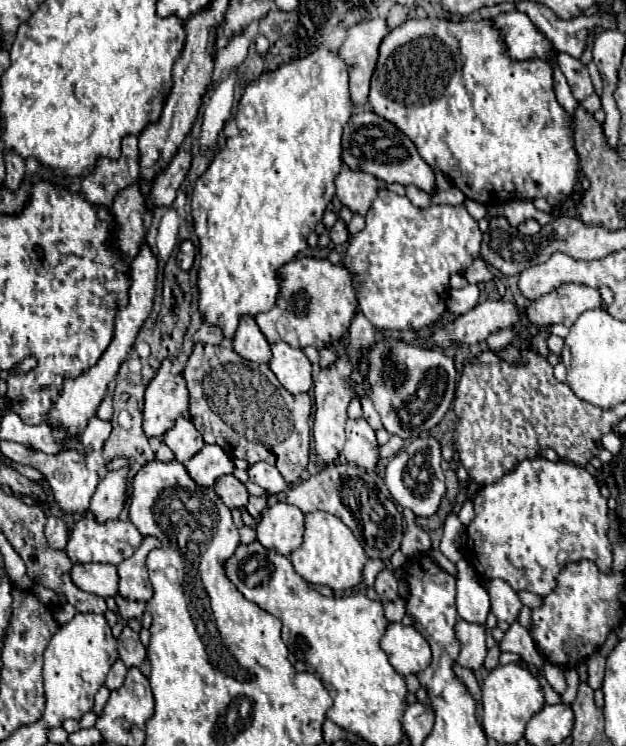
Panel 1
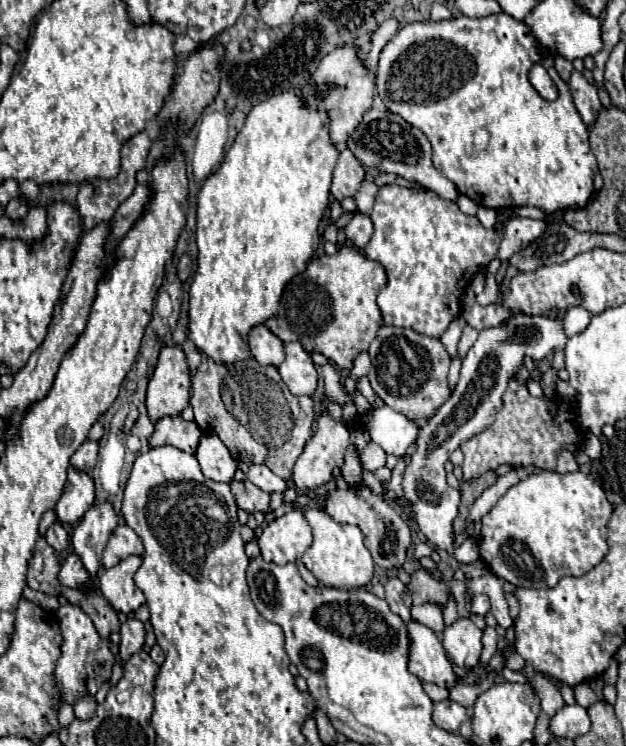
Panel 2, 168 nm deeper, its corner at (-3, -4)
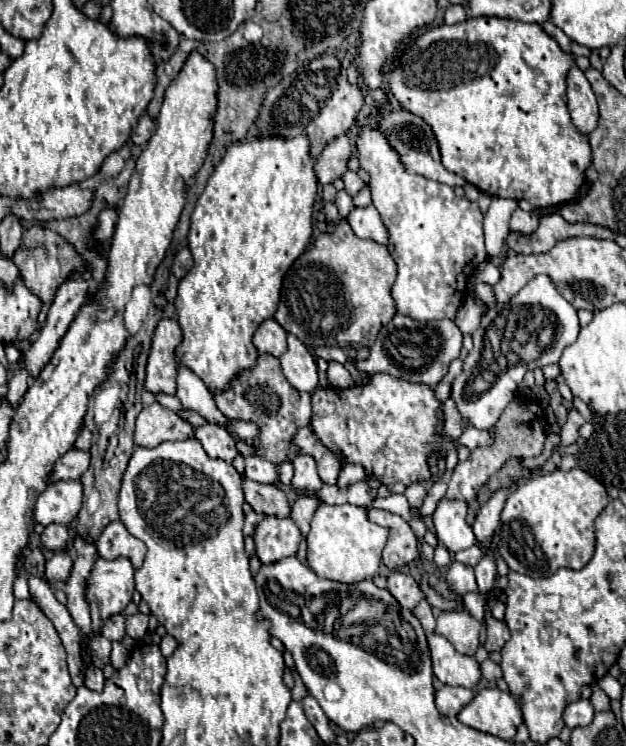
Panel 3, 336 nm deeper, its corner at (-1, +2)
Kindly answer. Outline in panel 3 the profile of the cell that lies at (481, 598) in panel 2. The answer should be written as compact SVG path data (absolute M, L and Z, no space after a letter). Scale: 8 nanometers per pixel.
M484 554L480 564L474 568L474 572L476 572L476 580L478 580L478 592L480 594L490 592L492 586L494 586L494 580L496 580L494 554Z

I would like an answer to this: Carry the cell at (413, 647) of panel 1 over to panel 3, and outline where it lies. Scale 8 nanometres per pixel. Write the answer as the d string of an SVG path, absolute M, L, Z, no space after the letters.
M428 634L428 648L434 676L448 686L474 688L480 680L480 664L472 656L462 656L440 634Z

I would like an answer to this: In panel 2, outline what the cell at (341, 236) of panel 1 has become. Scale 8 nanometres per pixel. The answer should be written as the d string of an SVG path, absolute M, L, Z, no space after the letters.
M356 212L356 216L350 220L350 224L344 230L346 230L346 238L358 248L364 248L374 232L370 216L366 216L362 212Z

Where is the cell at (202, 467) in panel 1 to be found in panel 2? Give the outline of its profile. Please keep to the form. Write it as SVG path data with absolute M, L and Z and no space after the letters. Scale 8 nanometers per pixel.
M202 434L196 448L196 458L202 466L204 476L216 482L230 482L238 468L238 462L232 458L228 448L216 434Z

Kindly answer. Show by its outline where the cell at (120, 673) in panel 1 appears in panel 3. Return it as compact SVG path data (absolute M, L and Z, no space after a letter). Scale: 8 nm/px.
M134 614L134 616L128 616L126 618L126 634L132 638L132 640L142 640L148 632L148 616L144 614Z

